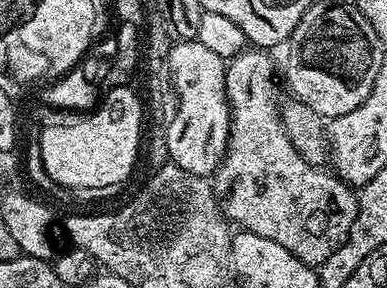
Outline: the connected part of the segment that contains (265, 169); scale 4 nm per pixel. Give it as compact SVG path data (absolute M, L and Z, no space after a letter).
M248 47L242 53L238 53L237 56L227 61L227 102L231 105L231 138L227 144L227 153L224 155L223 161L219 164L217 170L217 178L219 177L217 189L225 198L221 208L228 222L235 224L236 221L240 230L256 233L265 239L273 239L273 243L281 243L281 247L285 247L285 251L289 251L289 255L297 255L297 259L301 259L301 263L318 267L321 263L325 263L325 259L329 259L329 255L333 255L333 251L337 251L337 247L341 247L341 243L345 243L345 239L349 235L349 227L353 227L353 219L357 219L359 198L356 190L348 185L346 181L340 181L334 172L328 171L326 168L309 164L293 147L293 143L283 126L281 96L279 97L279 89L275 86L274 81L275 65L271 62L271 57L267 53L270 52L264 51L259 47Z

